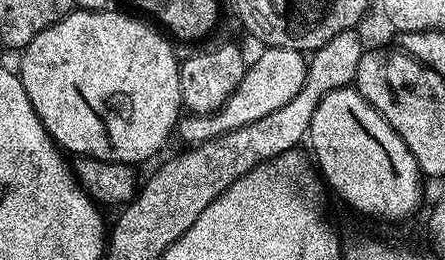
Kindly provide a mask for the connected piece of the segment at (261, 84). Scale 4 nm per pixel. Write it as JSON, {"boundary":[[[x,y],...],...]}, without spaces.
{"boundary":[[[266,47],[261,51],[263,53],[255,61],[251,60],[247,64],[246,73],[240,79],[236,91],[232,91],[232,95],[215,113],[190,115],[187,116],[187,121],[185,118],[181,122],[180,133],[182,129],[183,139],[190,141],[186,143],[212,140],[213,137],[230,132],[234,128],[254,123],[277,108],[284,107],[304,87],[308,61],[299,50]]]}

